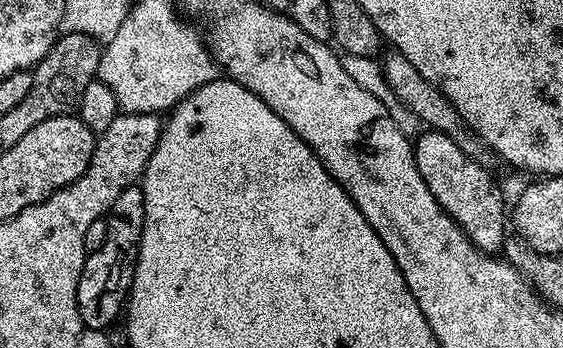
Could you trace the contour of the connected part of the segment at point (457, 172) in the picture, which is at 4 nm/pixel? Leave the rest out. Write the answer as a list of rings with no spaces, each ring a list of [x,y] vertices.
[[[423,131],[414,138],[413,148],[417,171],[425,179],[425,187],[433,191],[433,199],[458,223],[461,231],[482,253],[495,255],[502,250],[509,236],[509,205],[503,202],[503,193],[491,178],[491,169],[474,161],[449,135]]]

